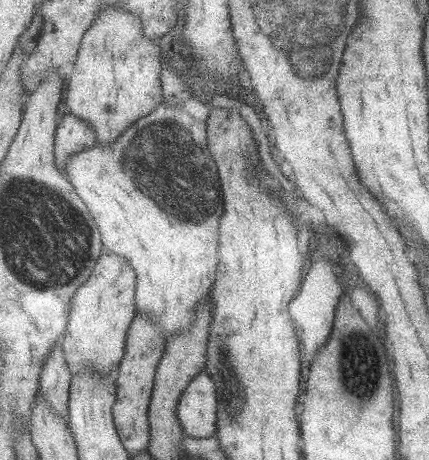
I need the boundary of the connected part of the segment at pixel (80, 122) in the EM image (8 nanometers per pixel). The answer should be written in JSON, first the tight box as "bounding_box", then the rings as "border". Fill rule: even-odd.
{"bounding_box":[55,112,98,175],"border":[[[72,112],[66,113],[57,129],[55,151],[58,167],[67,175],[65,167],[68,158],[98,145],[98,138],[97,129],[90,121]]]}

